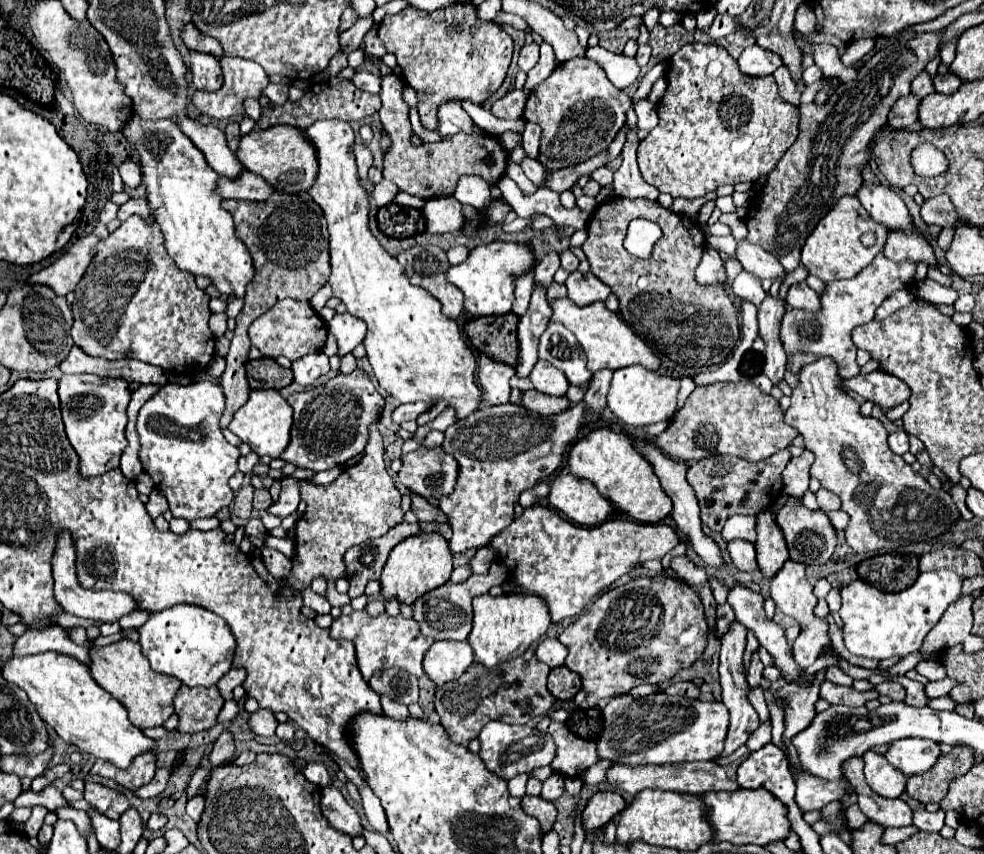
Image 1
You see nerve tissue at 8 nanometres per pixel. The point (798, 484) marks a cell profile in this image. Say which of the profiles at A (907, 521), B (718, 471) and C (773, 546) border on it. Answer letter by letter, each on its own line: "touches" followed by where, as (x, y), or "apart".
A: touches (813, 460)
B: touches (781, 474)
C: apart

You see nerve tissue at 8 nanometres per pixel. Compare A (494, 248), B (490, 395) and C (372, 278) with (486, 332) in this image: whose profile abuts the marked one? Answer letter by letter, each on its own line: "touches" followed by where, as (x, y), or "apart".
A: touches (491, 315)
B: touches (497, 360)
C: touches (468, 342)

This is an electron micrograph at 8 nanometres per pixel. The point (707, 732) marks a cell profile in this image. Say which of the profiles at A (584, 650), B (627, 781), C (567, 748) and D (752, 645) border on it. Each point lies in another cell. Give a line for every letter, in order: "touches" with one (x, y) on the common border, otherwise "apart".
A: touches (617, 695)
B: touches (664, 763)
C: touches (596, 751)
D: apart

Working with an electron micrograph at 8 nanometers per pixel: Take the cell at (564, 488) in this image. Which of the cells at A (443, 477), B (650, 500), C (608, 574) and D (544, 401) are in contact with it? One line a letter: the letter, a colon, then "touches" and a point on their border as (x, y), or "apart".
A: apart
B: touches (595, 487)
C: touches (578, 523)
D: apart

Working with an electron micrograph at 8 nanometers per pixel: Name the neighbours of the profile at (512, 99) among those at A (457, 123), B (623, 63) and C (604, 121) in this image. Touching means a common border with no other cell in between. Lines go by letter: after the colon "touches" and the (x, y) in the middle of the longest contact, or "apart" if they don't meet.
A: apart
B: apart
C: touches (524, 106)

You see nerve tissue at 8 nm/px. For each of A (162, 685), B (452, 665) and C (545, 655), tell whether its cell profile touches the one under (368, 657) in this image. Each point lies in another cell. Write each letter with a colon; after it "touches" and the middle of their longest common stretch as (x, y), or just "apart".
A: apart
B: touches (423, 657)
C: apart

